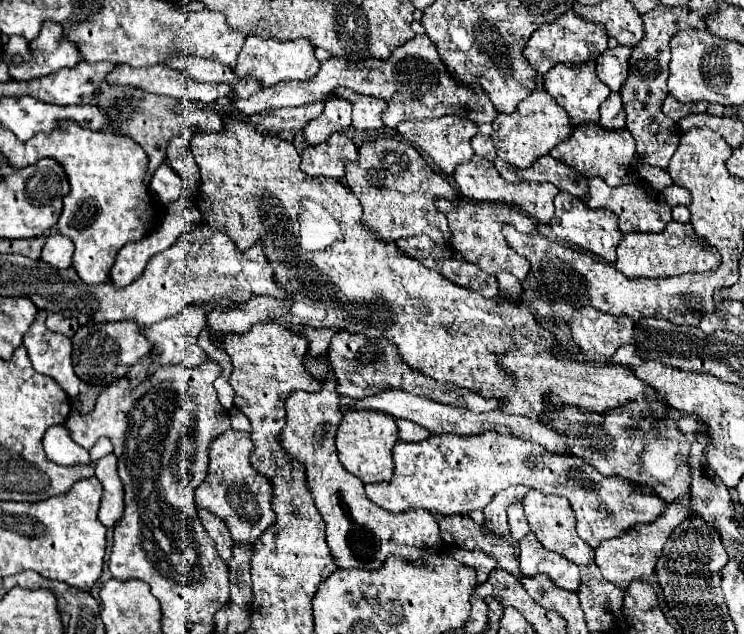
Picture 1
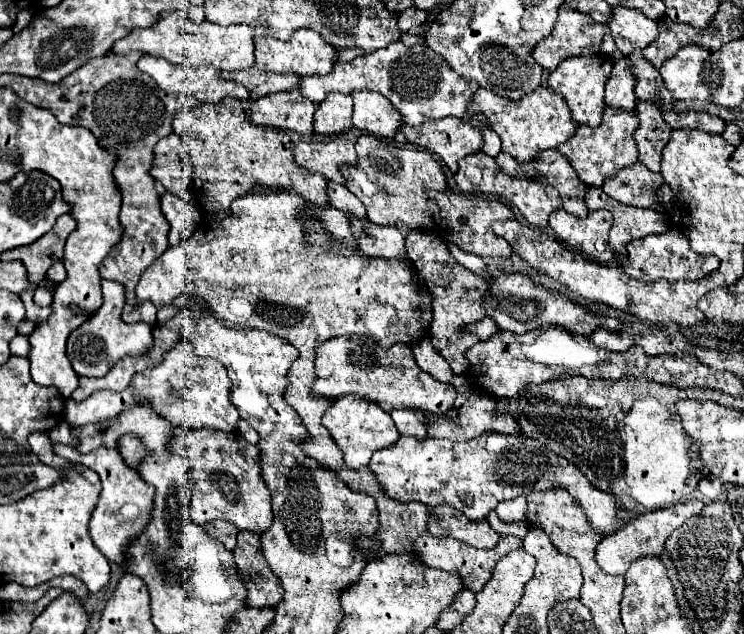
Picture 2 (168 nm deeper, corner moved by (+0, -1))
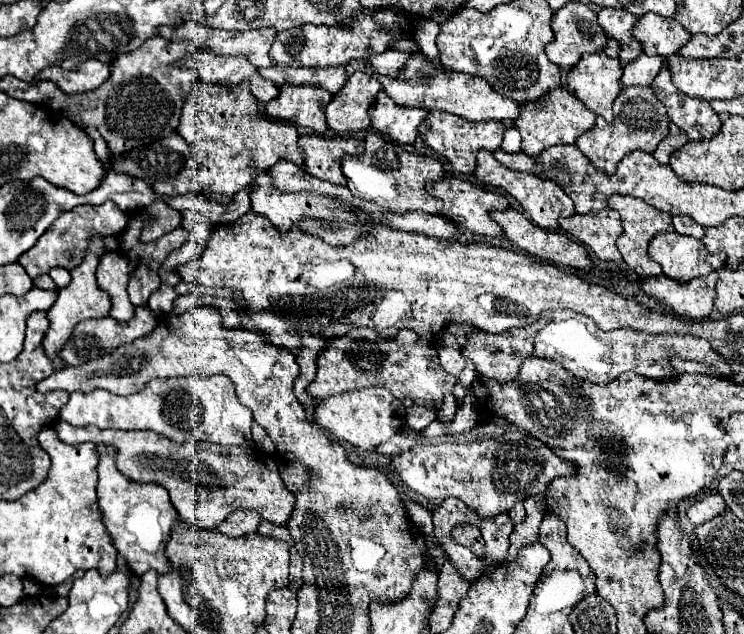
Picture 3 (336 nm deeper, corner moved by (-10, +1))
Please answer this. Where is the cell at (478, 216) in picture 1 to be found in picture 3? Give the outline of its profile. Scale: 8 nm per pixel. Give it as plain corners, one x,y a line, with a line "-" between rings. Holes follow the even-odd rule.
452,177
450,181
430,183
430,185
428,185
428,193
444,201
442,215
444,215
448,221
452,221
452,223
456,223
456,225
460,225
460,227
472,231
474,235
482,235
482,237
490,237
490,239
504,239
504,231
490,219
490,211
492,211
492,207
494,207
494,199
496,199
496,203
500,205
500,203
504,201
502,197
498,197
498,195
494,197
494,193
484,191
484,189
480,189
478,185
472,185
472,183
462,181
462,179
458,179
458,177

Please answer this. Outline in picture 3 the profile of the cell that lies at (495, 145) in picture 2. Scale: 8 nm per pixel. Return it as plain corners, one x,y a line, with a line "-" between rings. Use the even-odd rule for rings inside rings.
506,127
500,149
508,151
508,153
516,153
516,151
520,151
520,133
518,133
514,127

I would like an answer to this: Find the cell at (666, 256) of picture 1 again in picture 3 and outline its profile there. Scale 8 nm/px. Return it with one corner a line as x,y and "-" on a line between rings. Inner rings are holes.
658,233
648,245
648,255
662,265
666,277
680,283
708,275
724,267
724,253
708,253
700,239
672,233

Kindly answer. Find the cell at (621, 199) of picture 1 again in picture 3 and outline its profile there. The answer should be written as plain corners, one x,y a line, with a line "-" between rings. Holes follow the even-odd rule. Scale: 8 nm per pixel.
612,195
608,199
608,207
610,209
616,209
622,217
622,227
624,227
624,233
618,237
616,245
618,245
618,251
622,253
622,259
626,261
626,265
640,277
650,277
650,275
660,275
662,269
658,263
654,263
646,249
648,249
648,243
654,235
658,233
664,233
664,231
672,231
672,217
668,213
662,213
658,209
654,209
652,205
646,205
642,199
636,199
636,197
624,197
624,195

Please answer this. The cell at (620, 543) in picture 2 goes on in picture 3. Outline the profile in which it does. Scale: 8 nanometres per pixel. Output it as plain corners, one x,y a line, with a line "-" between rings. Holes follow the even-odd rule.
709,493
704,496
703,499
696,501
688,513
686,513
686,519
690,519
692,525
700,525
712,517
716,517
718,513
722,513
726,509
724,505
724,499
720,497
720,494

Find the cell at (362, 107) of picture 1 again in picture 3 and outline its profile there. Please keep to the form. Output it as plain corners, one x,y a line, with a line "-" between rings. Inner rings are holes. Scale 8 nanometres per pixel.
384,91
376,95
376,103
368,111
372,119
372,127
382,135
390,135
400,143
414,143
418,135
418,125
424,121
428,111
416,107
396,105

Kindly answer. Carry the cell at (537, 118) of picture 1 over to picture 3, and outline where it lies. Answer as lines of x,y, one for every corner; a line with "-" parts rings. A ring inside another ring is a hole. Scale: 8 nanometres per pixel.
560,85
534,101
526,101
520,109
520,117
512,119
512,125
522,135
522,151
526,155
538,155
552,145
572,145
582,133
594,127
594,121
596,115
586,109
586,105
580,103
564,85

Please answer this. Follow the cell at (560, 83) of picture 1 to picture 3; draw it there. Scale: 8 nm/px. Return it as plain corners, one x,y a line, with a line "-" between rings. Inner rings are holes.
606,53
584,55
568,73
568,91
594,115
600,115
612,123
612,103
622,89
620,77
620,59
612,59

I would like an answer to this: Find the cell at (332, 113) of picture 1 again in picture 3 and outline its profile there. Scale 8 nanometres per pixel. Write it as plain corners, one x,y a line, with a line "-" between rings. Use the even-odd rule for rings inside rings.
354,73
326,107
328,127
336,133
358,133
370,127
368,107
382,89
376,75

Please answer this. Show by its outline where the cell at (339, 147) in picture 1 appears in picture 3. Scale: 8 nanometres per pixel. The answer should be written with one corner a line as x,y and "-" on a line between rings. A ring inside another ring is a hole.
302,135
298,147
304,151
304,167
310,175
326,179
334,185
346,185
346,177
340,169
346,139
344,137
322,137
322,135

